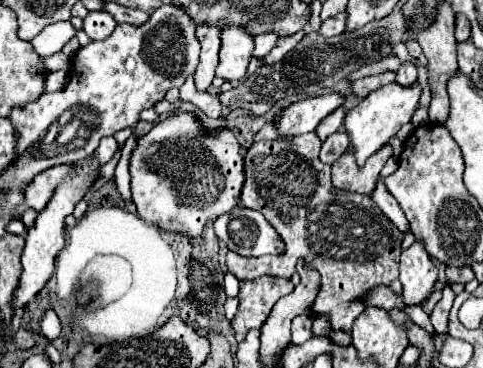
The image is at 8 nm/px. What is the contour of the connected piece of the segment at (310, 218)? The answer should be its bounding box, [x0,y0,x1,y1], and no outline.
[227,115,403,331]

